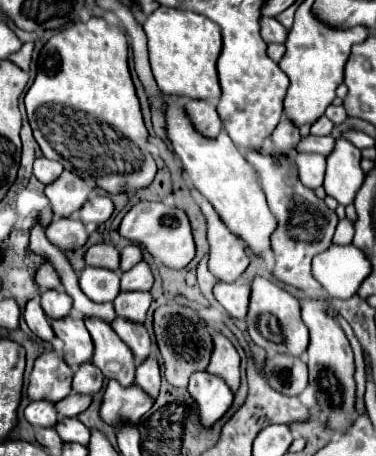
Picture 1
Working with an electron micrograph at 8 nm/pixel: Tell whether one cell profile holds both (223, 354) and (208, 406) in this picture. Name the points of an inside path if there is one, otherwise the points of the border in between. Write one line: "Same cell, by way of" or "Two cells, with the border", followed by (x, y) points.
Two cells, with the border (207, 371), (210, 375), (215, 375), (217, 378), (223, 379), (226, 382), (226, 385), (228, 385), (228, 387), (232, 390), (232, 393), (234, 394)

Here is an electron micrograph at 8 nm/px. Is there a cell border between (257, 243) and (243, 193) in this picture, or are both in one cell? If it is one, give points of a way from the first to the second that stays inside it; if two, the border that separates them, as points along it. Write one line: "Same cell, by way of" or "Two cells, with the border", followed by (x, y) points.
Same cell, by way of (253, 217)

